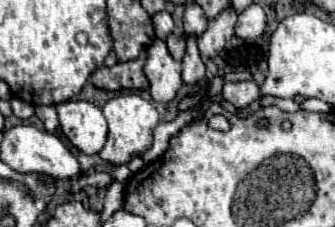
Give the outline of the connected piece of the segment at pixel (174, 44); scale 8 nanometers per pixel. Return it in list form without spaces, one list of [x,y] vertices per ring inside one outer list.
[[[170,34],[168,40],[166,40],[166,44],[168,44],[168,50],[174,56],[174,60],[180,62],[182,56],[184,56],[184,52],[186,52],[186,38],[178,38],[176,34]]]

